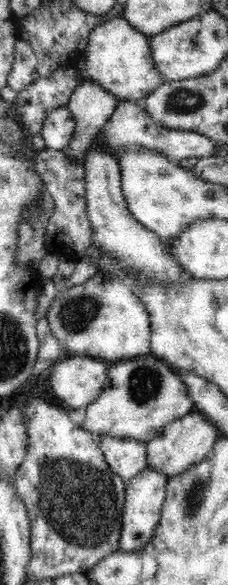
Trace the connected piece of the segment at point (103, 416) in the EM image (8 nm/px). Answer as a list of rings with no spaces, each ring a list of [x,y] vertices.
[[[140,355],[129,360],[110,363],[102,394],[86,407],[86,415],[81,427],[83,430],[92,433],[97,438],[114,437],[148,443],[157,438],[160,430],[164,429],[168,423],[183,418],[186,414],[196,410],[194,401],[188,394],[188,389],[177,370],[161,359],[156,360],[152,356],[154,355]]]

